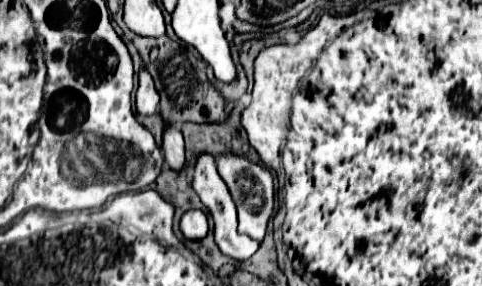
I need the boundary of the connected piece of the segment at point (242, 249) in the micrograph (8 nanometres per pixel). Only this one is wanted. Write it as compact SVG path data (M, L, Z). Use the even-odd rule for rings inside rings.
M199 153L199 155L197 155L197 163L195 163L195 167L193 167L191 187L193 187L193 191L199 195L201 203L209 209L209 213L211 213L211 217L213 217L213 237L215 237L215 243L217 243L217 247L221 249L221 253L227 255L227 257L233 257L233 259L237 259L237 261L249 259L249 257L257 251L259 243L253 241L253 239L247 237L247 235L239 235L239 233L237 233L237 211L235 211L235 203L233 203L233 199L231 199L231 195L229 195L229 189L227 189L225 181L223 181L223 179L219 177L219 173L217 173L213 155L209 155L209 153Z

